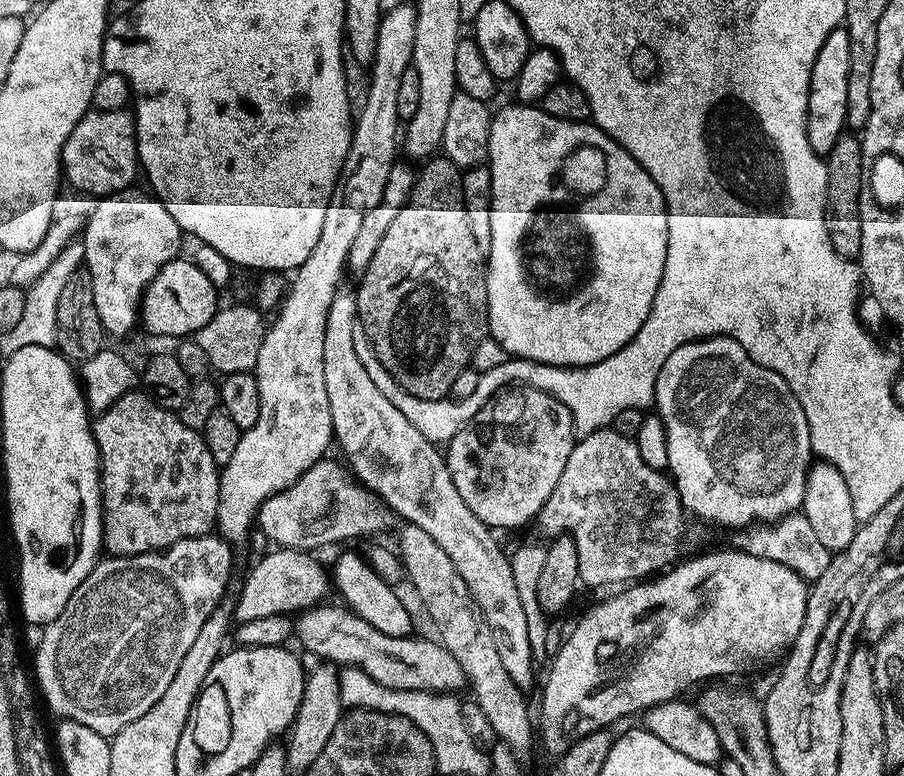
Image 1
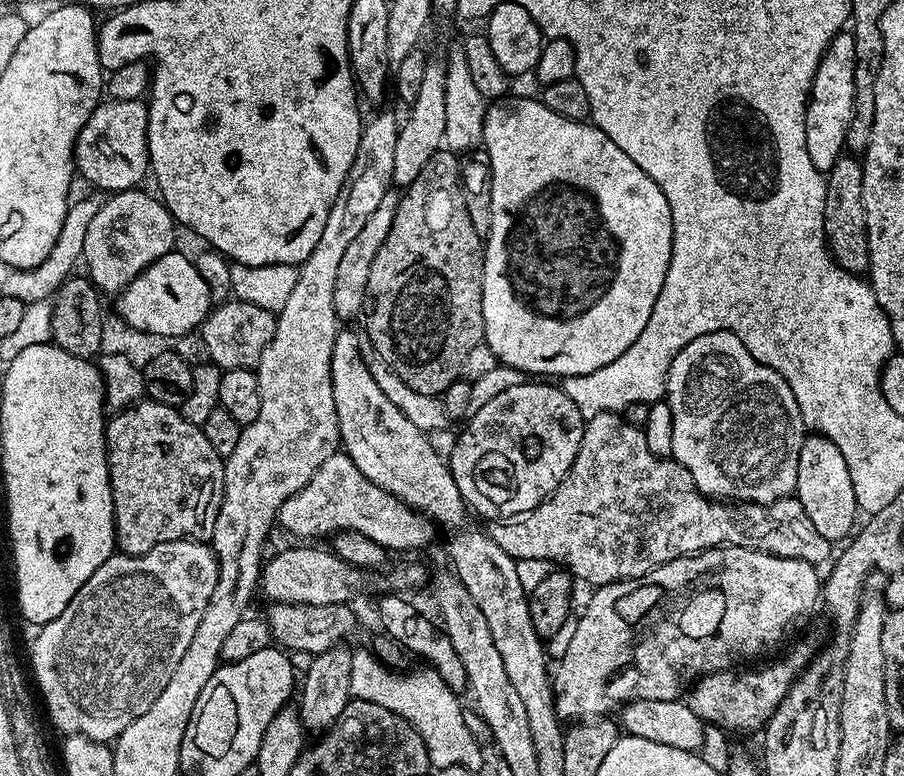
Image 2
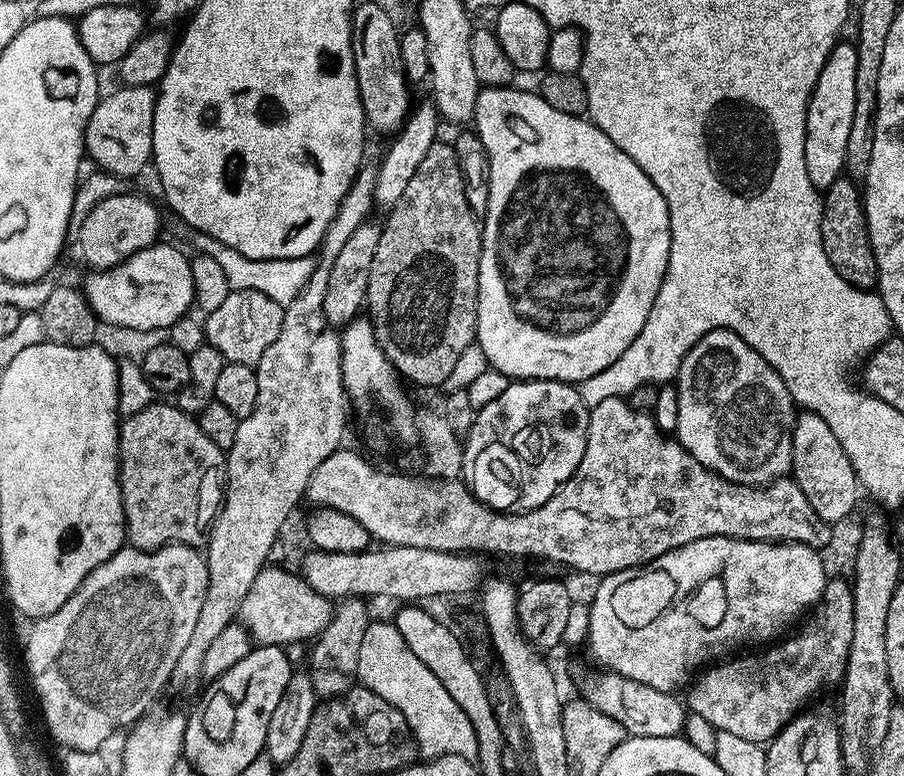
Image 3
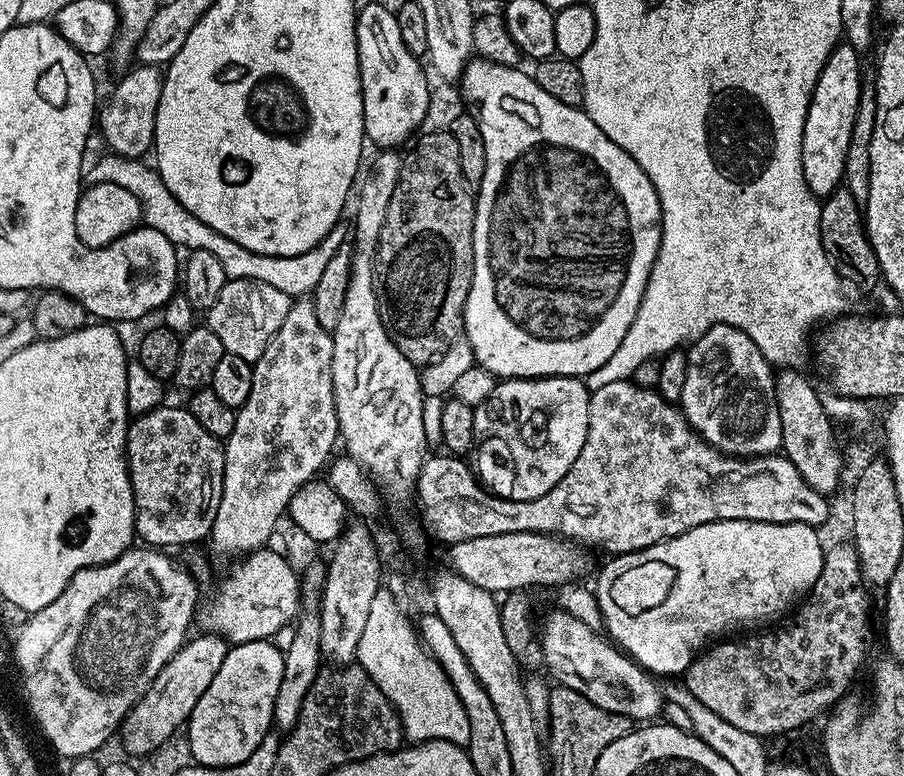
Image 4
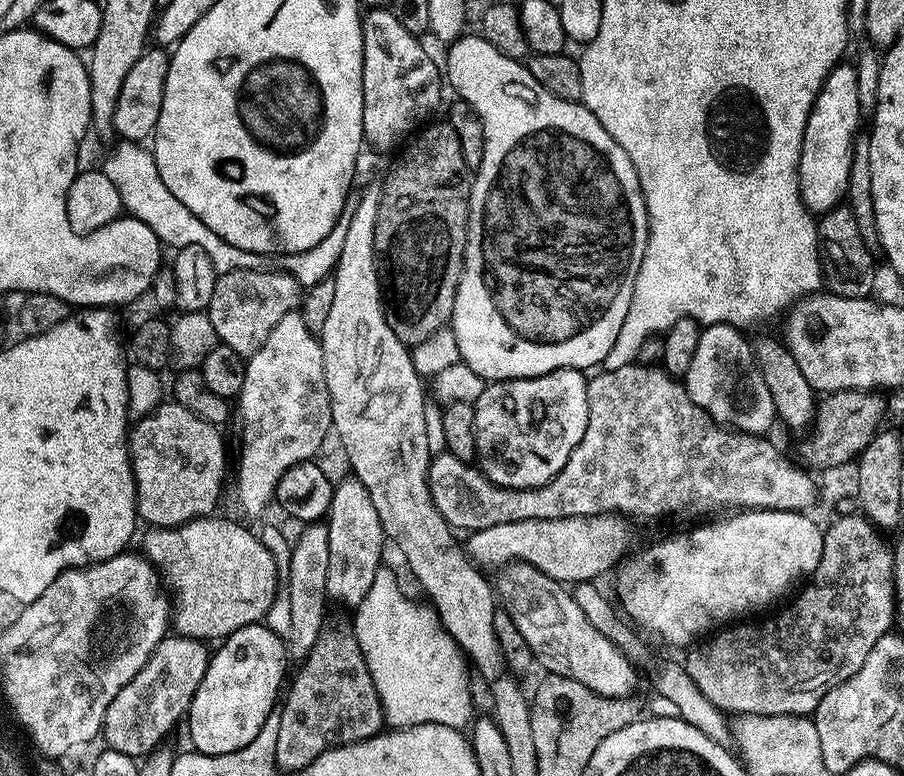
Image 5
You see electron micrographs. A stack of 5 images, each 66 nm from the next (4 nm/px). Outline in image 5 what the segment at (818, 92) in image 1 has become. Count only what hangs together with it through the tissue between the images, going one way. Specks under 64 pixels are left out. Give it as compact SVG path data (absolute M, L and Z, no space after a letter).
M841 62L825 78L808 116L800 151L800 197L809 212L823 214L848 195L856 127L862 123L858 104L858 78L851 63Z

